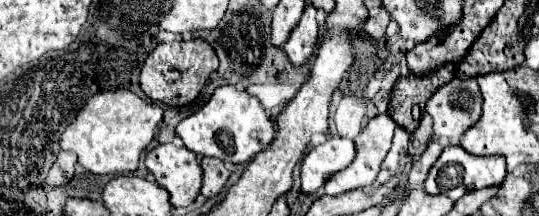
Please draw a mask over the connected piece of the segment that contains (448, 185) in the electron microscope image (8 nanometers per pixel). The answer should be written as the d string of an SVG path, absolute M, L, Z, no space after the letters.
M447 146L443 150L443 154L439 156L439 160L429 170L427 180L423 182L423 190L431 196L443 194L443 196L449 196L451 200L457 200L461 194L465 194L469 190L499 186L505 176L507 176L505 164L497 156L487 156L487 158L485 156L471 156L469 152L463 152L463 148L459 148L459 146Z

